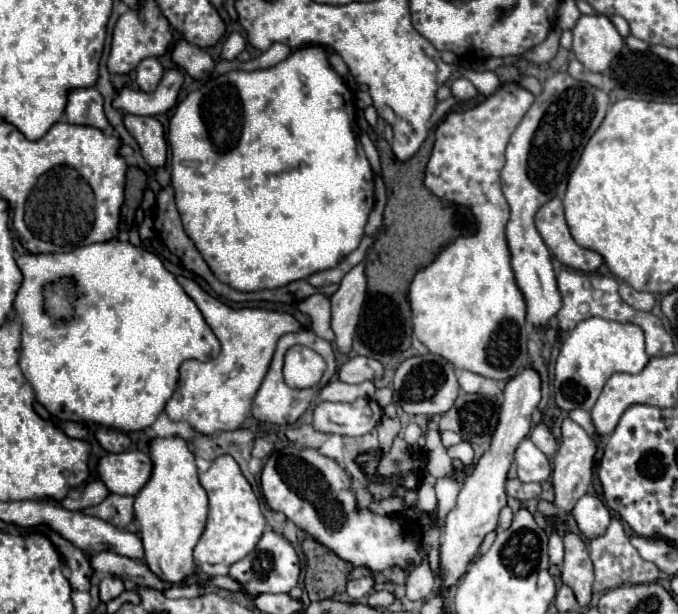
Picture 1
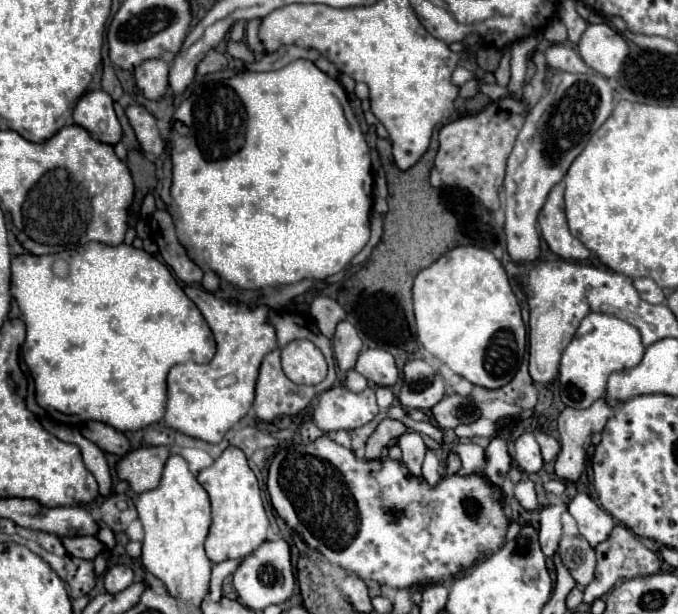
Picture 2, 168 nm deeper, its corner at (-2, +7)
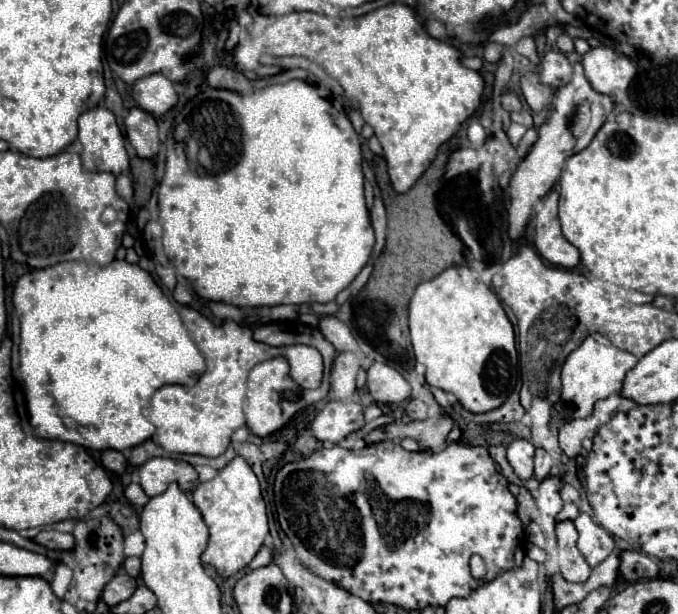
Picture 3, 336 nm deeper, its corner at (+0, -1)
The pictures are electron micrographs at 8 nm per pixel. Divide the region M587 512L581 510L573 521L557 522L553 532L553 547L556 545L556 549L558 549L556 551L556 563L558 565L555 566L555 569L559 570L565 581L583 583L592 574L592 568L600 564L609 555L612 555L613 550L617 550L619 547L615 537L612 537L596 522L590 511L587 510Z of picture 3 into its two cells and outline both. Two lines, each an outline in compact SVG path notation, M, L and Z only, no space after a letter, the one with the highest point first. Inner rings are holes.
M581 510L573 523L578 532L578 549L584 555L585 561L594 568L606 557L612 555L613 550L618 549L619 543L596 522L590 511L587 510L587 512Z
M564 520L557 522L553 532L556 545L555 569L559 570L565 581L583 583L592 574L592 567L585 561L580 549L577 546L578 532L573 521Z

